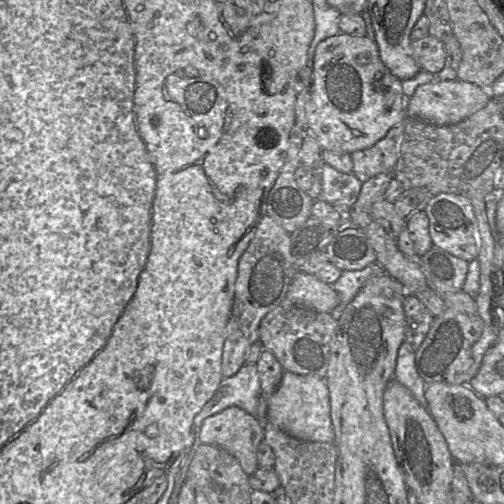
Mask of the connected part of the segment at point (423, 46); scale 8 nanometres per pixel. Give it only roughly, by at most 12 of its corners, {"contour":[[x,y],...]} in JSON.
{"contour":[[428,34],[411,42],[421,69],[446,66],[443,42]]}

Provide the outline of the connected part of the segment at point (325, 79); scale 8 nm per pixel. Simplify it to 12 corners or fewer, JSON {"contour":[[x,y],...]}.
{"contour":[[374,38],[318,43],[307,130],[323,150],[375,145],[406,116]]}

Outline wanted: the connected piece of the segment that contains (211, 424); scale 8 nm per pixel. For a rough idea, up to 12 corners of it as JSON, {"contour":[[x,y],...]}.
{"contour":[[230,406],[203,421],[200,441],[251,475],[264,424]]}

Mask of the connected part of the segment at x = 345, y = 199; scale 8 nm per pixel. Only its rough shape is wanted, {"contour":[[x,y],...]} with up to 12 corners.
{"contour":[[320,165],[317,200],[343,214],[358,199],[363,182],[353,172]]}

